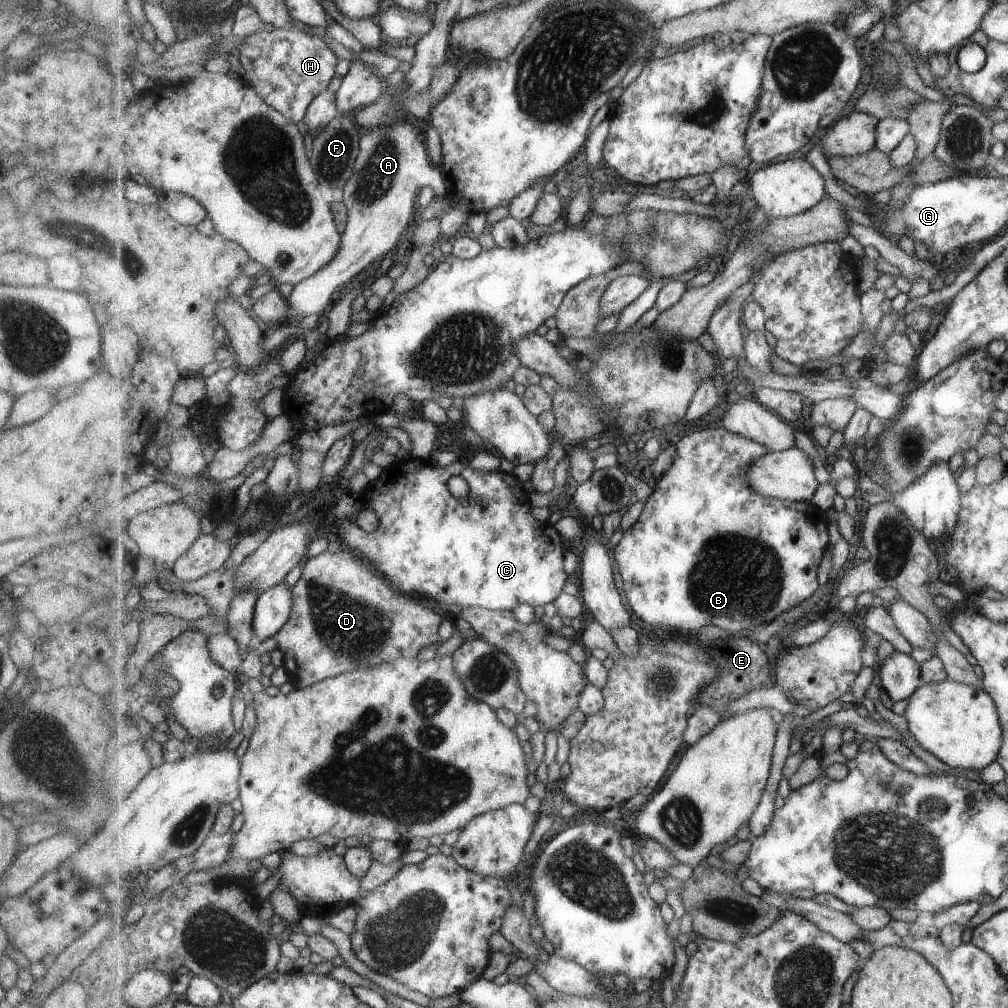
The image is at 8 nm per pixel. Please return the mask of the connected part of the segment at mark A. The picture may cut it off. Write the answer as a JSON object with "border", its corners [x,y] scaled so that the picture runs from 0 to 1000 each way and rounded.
{"border":[[[401,118],[391,126],[370,128],[359,134],[357,152],[352,162],[350,175],[340,187],[340,200],[345,206],[345,219],[343,227],[339,230],[336,250],[318,268],[291,285],[290,290],[284,296],[286,302],[284,315],[287,319],[292,318],[294,312],[321,313],[333,297],[336,286],[340,286],[346,278],[350,278],[356,270],[360,270],[374,256],[387,254],[396,242],[400,230],[413,220],[416,207],[414,194],[418,192],[420,187],[425,186],[432,193],[441,194],[443,192],[441,173],[429,161],[422,140],[416,141],[414,133],[418,132],[413,124],[412,121],[407,122]]]}

